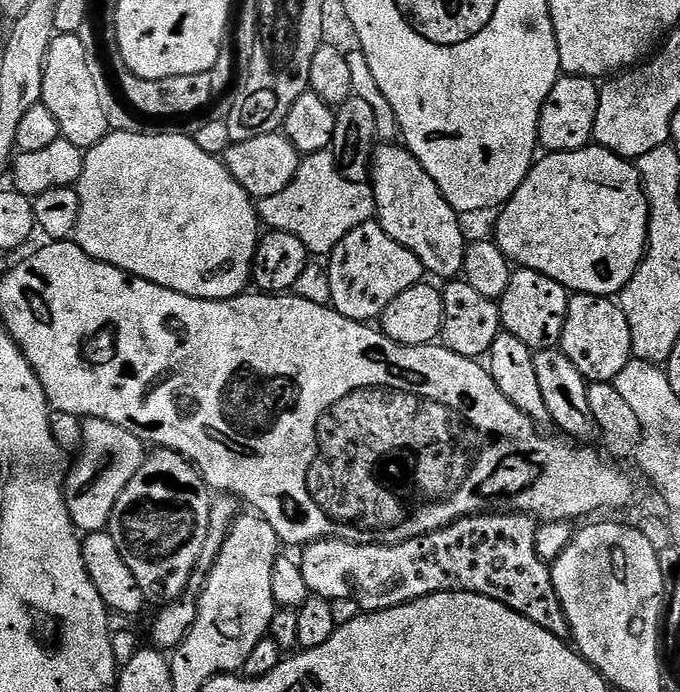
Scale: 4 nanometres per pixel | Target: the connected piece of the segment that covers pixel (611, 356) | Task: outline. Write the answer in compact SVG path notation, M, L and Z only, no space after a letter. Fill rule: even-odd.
M585 292L575 293L569 299L566 326L558 345L560 351L578 366L578 370L589 382L606 384L615 381L618 374L634 359L632 355L632 339L630 338L630 322L626 322L626 314L615 299L607 296L591 296Z

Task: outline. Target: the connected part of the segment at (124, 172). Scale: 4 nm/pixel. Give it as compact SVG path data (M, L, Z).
M109 131L103 140L99 140L84 154L84 169L78 185L80 193L80 213L78 214L78 226L74 233L74 242L90 258L98 262L106 262L118 270L128 272L132 276L142 278L146 282L154 282L166 290L174 290L178 294L186 294L190 298L199 300L229 300L241 295L244 287L249 287L252 278L252 263L256 257L256 245L260 243L262 235L262 221L258 215L257 205L253 197L228 172L223 159L206 154L196 145L191 135L179 136L176 132L160 132L157 136L151 136L148 132L116 132Z

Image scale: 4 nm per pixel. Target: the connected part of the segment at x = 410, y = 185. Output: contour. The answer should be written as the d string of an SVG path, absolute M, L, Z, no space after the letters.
M377 145L373 149L370 184L375 194L377 221L386 234L419 258L425 271L441 280L455 279L464 269L465 238L459 213L446 202L437 183L403 145Z

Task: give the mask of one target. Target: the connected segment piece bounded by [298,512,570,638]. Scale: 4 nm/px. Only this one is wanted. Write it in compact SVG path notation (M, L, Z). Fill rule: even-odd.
M493 512L478 516L463 516L462 519L455 520L452 524L447 524L445 528L440 528L437 532L431 532L430 534L419 536L413 540L407 540L401 544L352 544L348 540L333 540L331 538L327 540L316 540L313 544L309 544L303 549L304 557L299 557L298 563L302 570L302 578L306 578L306 586L311 595L320 596L324 600L333 602L346 602L342 600L349 600L350 603L357 604L360 607L357 609L363 610L364 612L381 612L387 608L393 608L399 604L408 604L411 600L420 600L424 596L433 596L439 592L469 592L470 594L478 594L486 598L494 598L498 602L505 604L510 610L514 610L518 614L530 618L530 622L542 626L542 630L564 638L570 632L568 619L562 610L558 594L554 590L549 561L541 560L536 549L537 527L537 521L533 517L523 515L519 512Z

